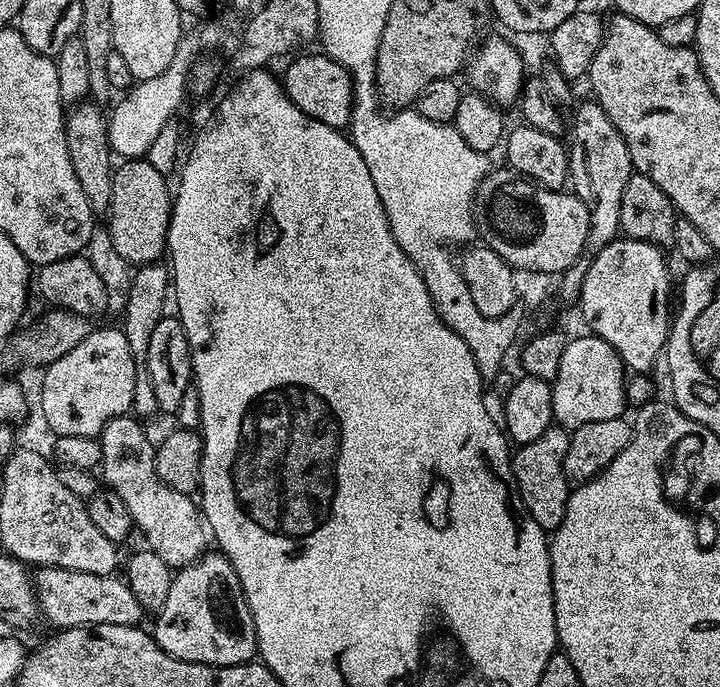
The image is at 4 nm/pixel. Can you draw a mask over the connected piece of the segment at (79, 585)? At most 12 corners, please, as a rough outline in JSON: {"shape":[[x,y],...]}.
{"shape":[[65,568],[34,572],[53,629],[139,625],[127,579]]}

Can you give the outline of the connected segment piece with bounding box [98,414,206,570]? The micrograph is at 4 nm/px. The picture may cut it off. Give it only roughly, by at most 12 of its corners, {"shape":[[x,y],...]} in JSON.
{"shape":[[132,414],[98,437],[105,485],[174,570],[204,555],[197,501],[158,478]]}

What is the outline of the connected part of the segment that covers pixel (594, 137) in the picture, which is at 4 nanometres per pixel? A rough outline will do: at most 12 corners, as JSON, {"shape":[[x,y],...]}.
{"shape":[[595,102],[571,121],[570,188],[588,248],[621,235],[630,150]]}

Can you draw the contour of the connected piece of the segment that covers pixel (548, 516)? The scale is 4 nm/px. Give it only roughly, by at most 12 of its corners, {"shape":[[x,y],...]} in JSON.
{"shape":[[553,426],[510,456],[530,518],[548,534],[566,514],[569,433]]}

